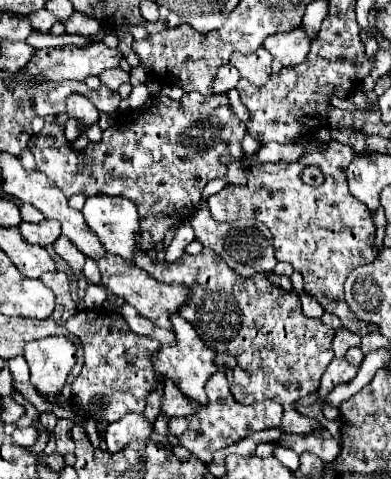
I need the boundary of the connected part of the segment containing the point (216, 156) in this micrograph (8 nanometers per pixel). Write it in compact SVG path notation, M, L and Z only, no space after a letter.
M189 92L183 94L181 100L157 96L137 110L121 112L113 126L103 132L101 142L87 144L83 158L77 158L65 140L63 128L57 124L45 124L39 134L31 136L29 150L35 156L35 166L45 172L67 198L81 192L85 196L107 194L133 200L139 208L141 246L149 250L149 246L159 244L169 228L181 220L181 208L199 204L201 190L207 182L227 174L227 166L221 160L241 158L245 126L213 122L213 112L225 106L229 106L227 94L203 96Z

